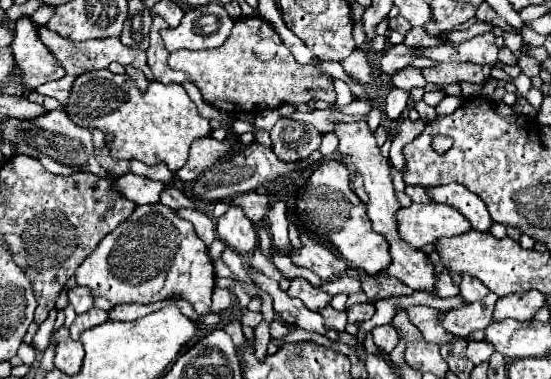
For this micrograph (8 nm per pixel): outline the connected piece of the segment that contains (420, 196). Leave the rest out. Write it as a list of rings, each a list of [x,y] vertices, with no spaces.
[[[407,185],[405,187],[405,193],[413,199],[413,203],[429,203],[431,199],[427,197],[425,189],[423,187],[415,187],[415,185]]]

